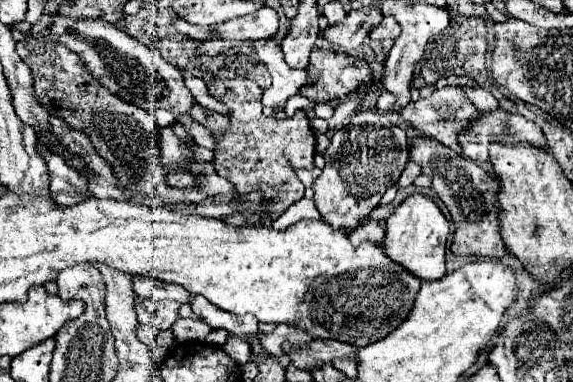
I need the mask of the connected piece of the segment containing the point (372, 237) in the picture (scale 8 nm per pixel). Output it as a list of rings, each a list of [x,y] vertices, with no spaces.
[[[364,219],[364,223],[360,223],[360,227],[356,227],[356,231],[350,233],[350,241],[354,245],[362,241],[372,241],[380,245],[384,243],[384,233],[386,233],[384,219]]]

